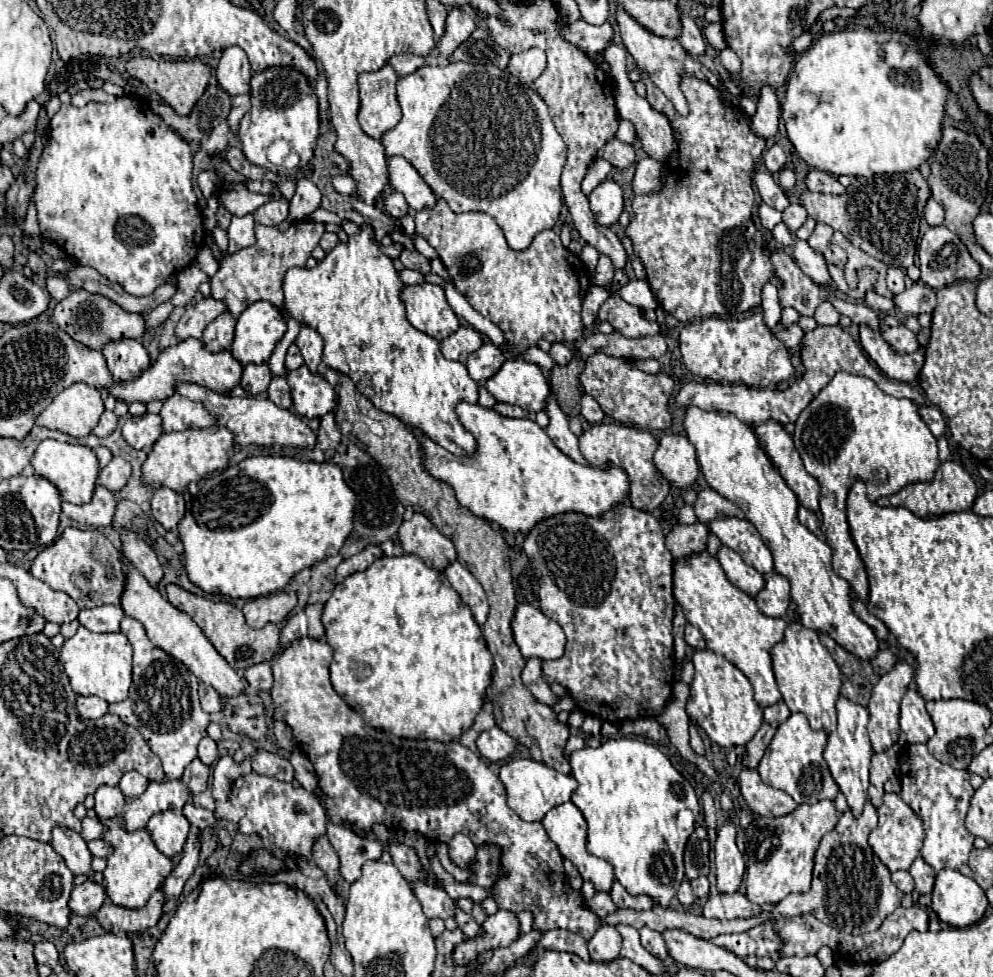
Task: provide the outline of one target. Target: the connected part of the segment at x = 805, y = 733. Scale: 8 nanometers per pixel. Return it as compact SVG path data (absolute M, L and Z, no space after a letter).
M793 713L785 723L779 725L771 745L767 747L763 759L759 761L757 771L769 787L789 793L797 803L817 803L821 799L835 799L839 787L833 781L829 767L823 759L825 743L827 743L825 731L811 729L803 713Z

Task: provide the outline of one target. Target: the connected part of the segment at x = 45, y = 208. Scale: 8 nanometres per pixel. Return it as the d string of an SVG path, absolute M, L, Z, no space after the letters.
M123 95L111 103L87 103L83 109L77 109L73 105L61 105L57 115L53 115L53 119L51 119L51 135L43 147L43 155L41 155L41 159L37 163L37 171L35 171L37 187L33 193L33 201L37 207L37 221L41 227L41 235L45 239L51 239L53 243L57 243L79 265L93 267L105 279L119 283L129 295L151 295L161 283L165 283L169 279L169 275L175 275L181 269L185 269L195 259L195 255L199 253L199 249L203 247L203 241L205 241L203 219L197 209L197 197L193 191L191 169L193 169L191 147L181 137L177 137L163 123L163 119L151 111L149 105L141 103L139 99Z

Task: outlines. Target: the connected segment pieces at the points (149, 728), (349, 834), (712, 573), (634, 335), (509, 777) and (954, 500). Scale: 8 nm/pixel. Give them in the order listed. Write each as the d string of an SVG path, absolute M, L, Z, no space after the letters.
M123 617L121 633L125 633L133 645L133 685L125 701L109 705L109 713L117 715L131 727L137 727L151 751L159 755L165 777L179 779L183 769L197 757L197 743L207 735L205 729L211 721L211 715L199 705L199 679L181 661L155 647L137 619Z
M327 819L327 839L339 855L339 873L347 883L355 883L361 877L361 867L365 861L381 859L383 847L375 839L359 837L351 829Z
M707 551L691 553L673 563L673 597L681 605L687 621L699 627L707 647L713 653L723 655L751 681L755 689L755 701L763 709L775 705L781 699L781 693L773 677L769 649L783 639L787 625L785 619L763 615L751 595L727 581L719 561Z
M613 293L599 309L597 313L599 321L607 321L613 325L613 329L629 339L641 339L641 337L649 337L649 335L657 335L659 333L659 325L657 323L649 323L641 309L635 305L625 303L617 293Z
M513 759L505 763L499 771L499 777L507 789L507 801L509 807L523 819L523 821L543 821L545 813L549 809L563 805L565 801L571 801L571 793L577 789L577 781L573 775L563 775L557 773L555 769L537 763L533 759Z
M945 461L945 463L941 463L941 467L937 469L937 473L931 481L911 483L911 485L903 487L899 493L889 495L887 499L885 497L877 499L877 503L879 505L891 505L891 507L907 507L909 511L913 511L919 517L937 517L943 513L969 511L975 503L975 497L977 497L977 485L975 485L973 477L959 463Z

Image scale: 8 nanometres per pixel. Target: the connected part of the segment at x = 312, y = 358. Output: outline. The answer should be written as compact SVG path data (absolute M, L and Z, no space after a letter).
M301 325L301 331L295 339L295 345L301 349L301 355L305 359L305 365L317 373L317 367L321 363L321 355L323 355L323 339L321 335L311 329L309 325Z

